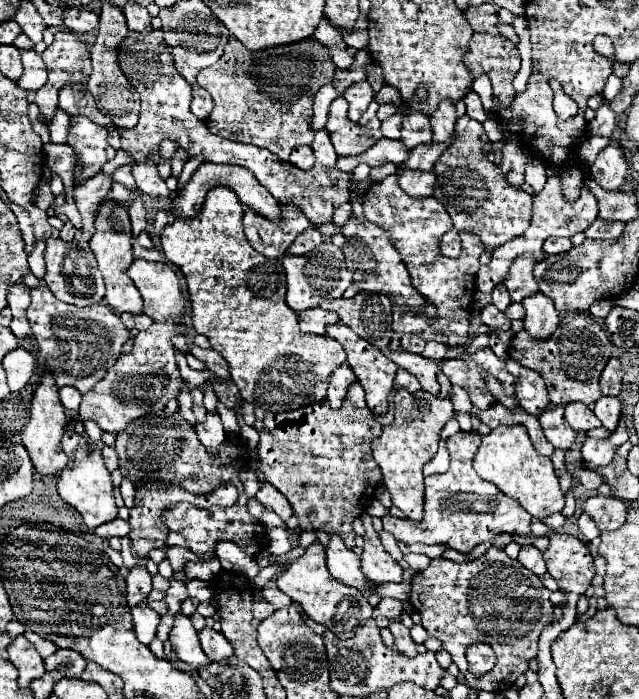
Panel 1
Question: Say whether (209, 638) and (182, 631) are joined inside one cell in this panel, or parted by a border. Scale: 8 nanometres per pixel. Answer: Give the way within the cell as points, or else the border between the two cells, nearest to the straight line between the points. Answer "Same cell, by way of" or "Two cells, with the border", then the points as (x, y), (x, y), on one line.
Two cells, with the border (198, 632), (200, 645), (202, 646), (204, 653), (207, 655), (207, 658), (210, 659), (211, 662)

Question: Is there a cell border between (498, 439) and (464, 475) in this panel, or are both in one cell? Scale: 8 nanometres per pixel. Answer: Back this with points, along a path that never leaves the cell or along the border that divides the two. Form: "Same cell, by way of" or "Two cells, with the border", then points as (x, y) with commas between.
Two cells, with the border (481, 437), (481, 445), (473, 462), (476, 473), (482, 479), (497, 485), (504, 495), (518, 501), (533, 518)

